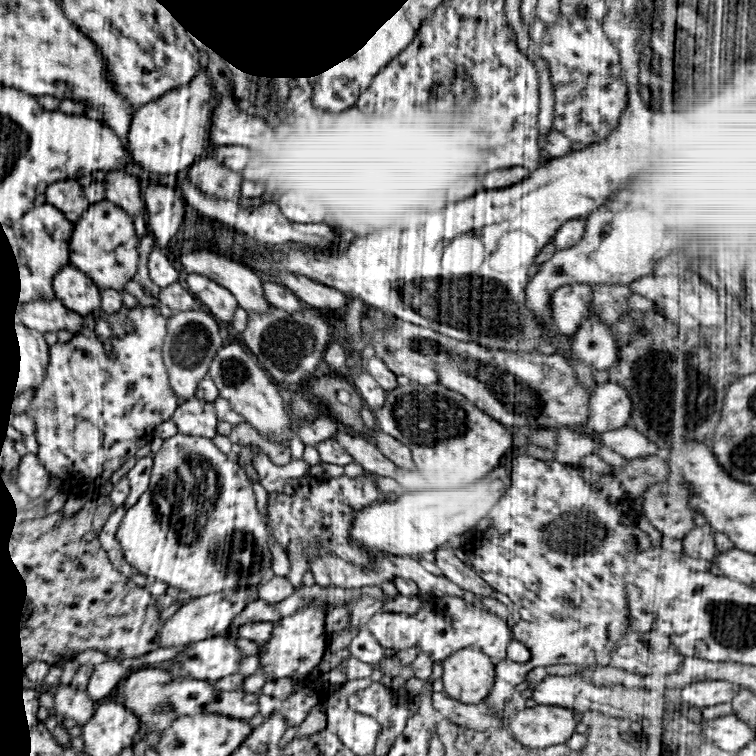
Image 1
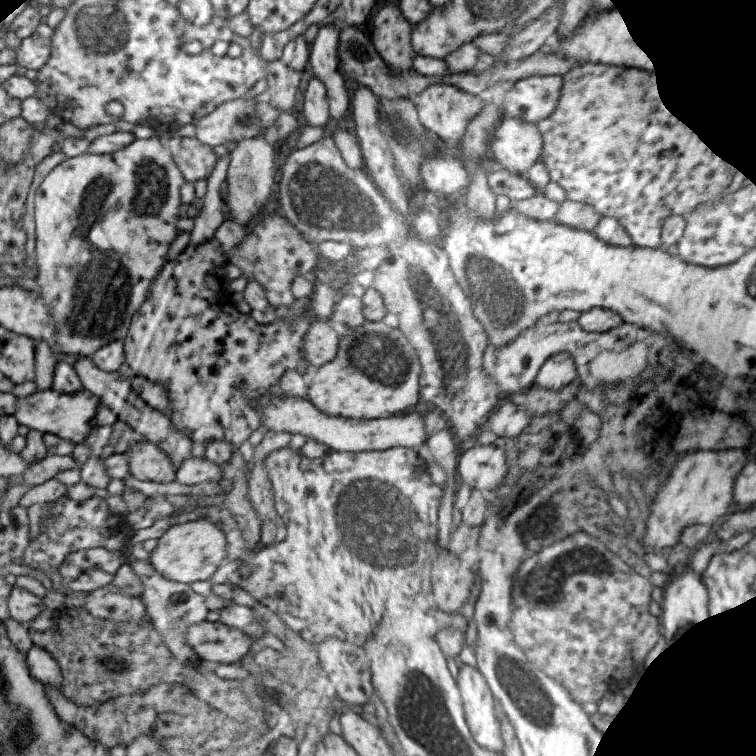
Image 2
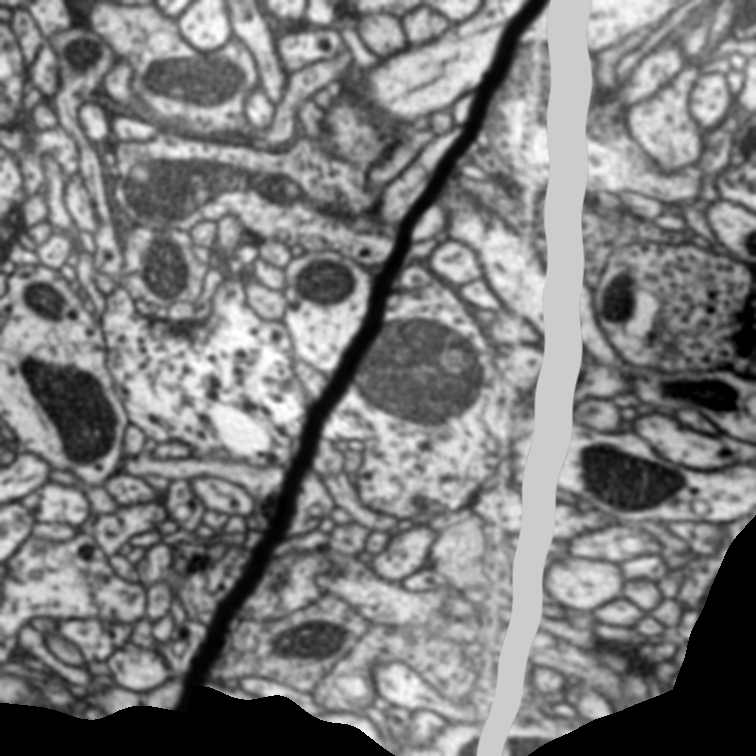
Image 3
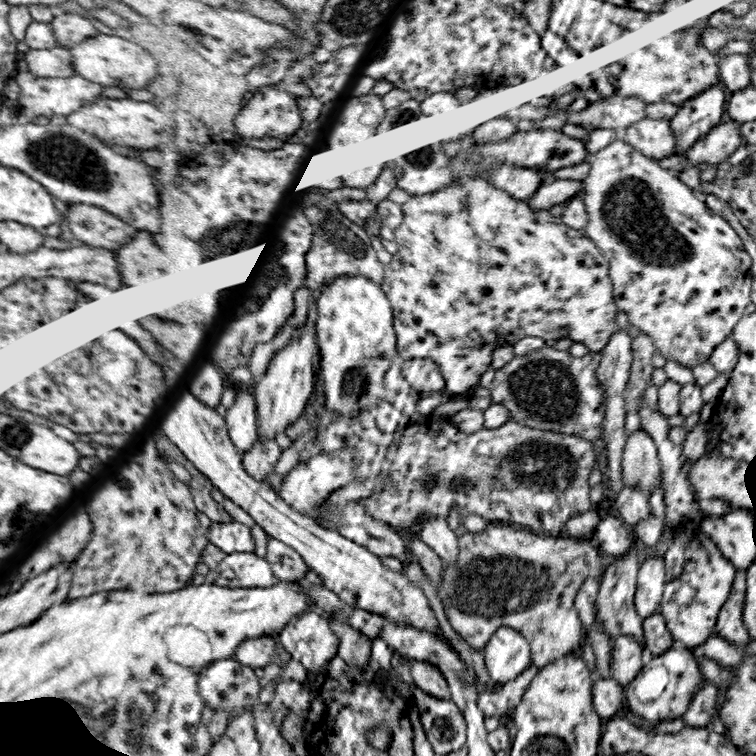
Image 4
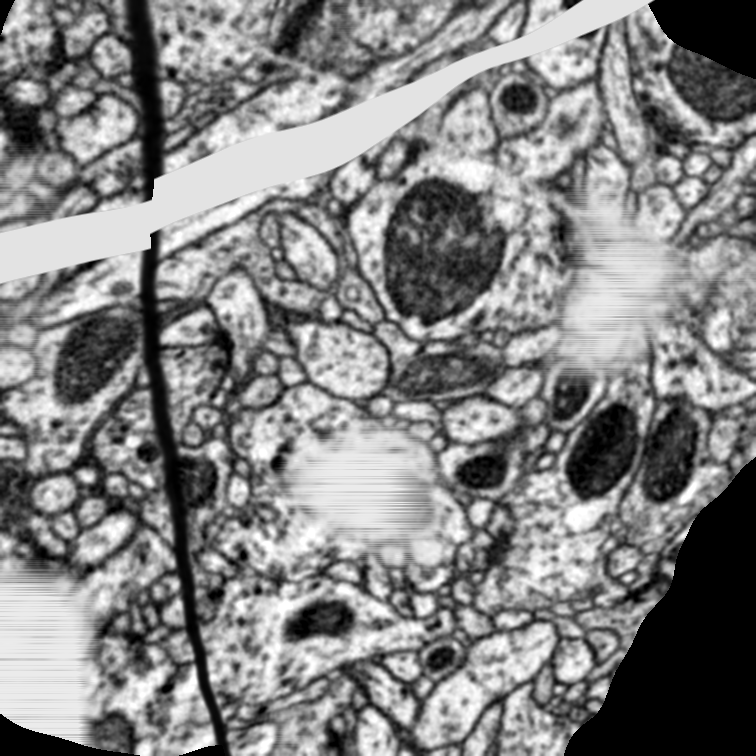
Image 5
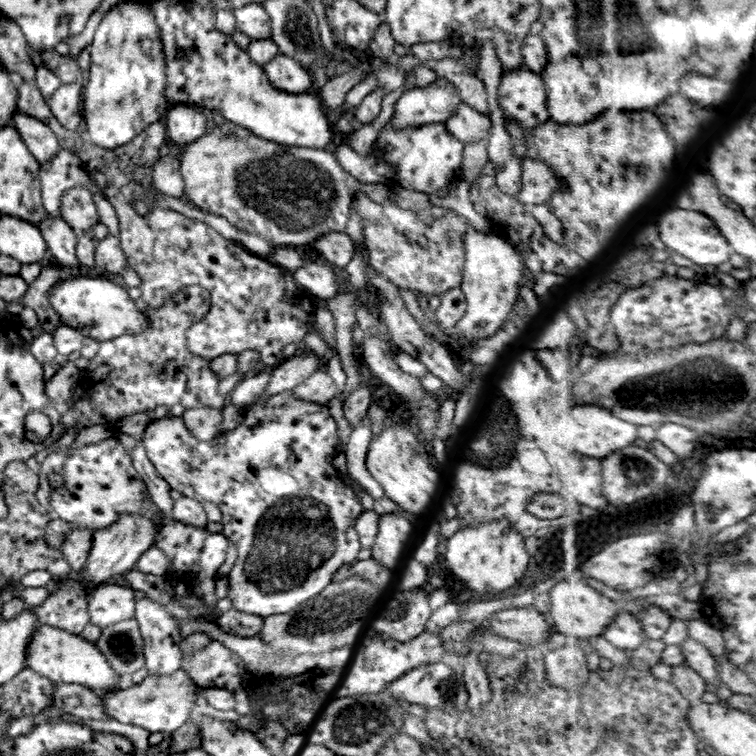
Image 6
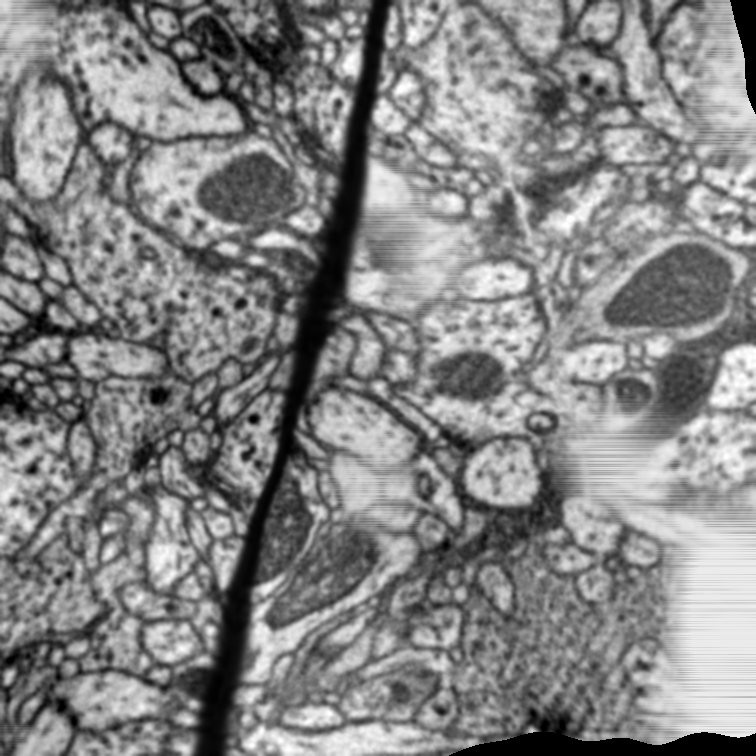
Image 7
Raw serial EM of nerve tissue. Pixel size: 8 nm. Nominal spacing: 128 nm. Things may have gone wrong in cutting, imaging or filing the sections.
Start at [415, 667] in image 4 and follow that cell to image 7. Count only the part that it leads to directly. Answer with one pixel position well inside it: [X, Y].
[203, 78]

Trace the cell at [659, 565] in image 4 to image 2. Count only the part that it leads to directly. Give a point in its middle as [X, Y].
[322, 51]

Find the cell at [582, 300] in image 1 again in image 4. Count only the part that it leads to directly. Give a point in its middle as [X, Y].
[234, 537]

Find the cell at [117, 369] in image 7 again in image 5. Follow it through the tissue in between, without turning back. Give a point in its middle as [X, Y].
[92, 605]

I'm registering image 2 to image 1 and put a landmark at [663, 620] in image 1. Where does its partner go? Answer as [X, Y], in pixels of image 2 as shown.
[377, 651]

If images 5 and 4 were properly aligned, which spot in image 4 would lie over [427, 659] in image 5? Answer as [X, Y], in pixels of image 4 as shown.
[641, 118]

